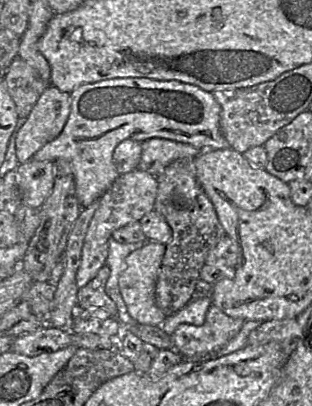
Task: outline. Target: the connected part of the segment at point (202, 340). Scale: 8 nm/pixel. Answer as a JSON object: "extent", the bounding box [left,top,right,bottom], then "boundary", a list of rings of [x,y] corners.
{"extent":[171,305,245,360],"boundary":[[[211,305],[203,325],[180,324],[171,334],[174,350],[183,360],[204,359],[227,344],[242,328],[245,321],[224,314]]]}

